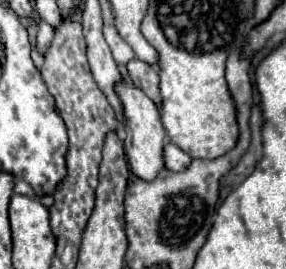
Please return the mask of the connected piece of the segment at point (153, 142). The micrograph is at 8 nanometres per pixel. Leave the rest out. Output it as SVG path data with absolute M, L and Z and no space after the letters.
M120 83L116 87L122 105L124 105L124 115L126 115L126 141L124 141L124 149L126 149L126 159L128 159L128 167L130 171L142 179L142 181L152 181L156 177L156 173L160 173L160 169L164 167L164 137L166 137L166 129L160 121L160 111L154 105L154 101L150 101L142 89Z

